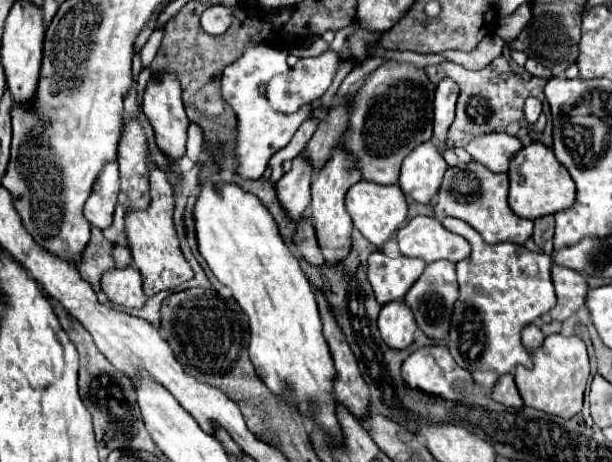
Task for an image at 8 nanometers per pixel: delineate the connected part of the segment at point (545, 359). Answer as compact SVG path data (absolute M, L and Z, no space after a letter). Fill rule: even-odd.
M549 335L543 345L533 351L533 369L525 369L523 365L515 371L515 383L521 393L523 405L559 415L563 419L571 419L583 409L583 391L589 377L589 357L585 343L577 337L565 335Z

